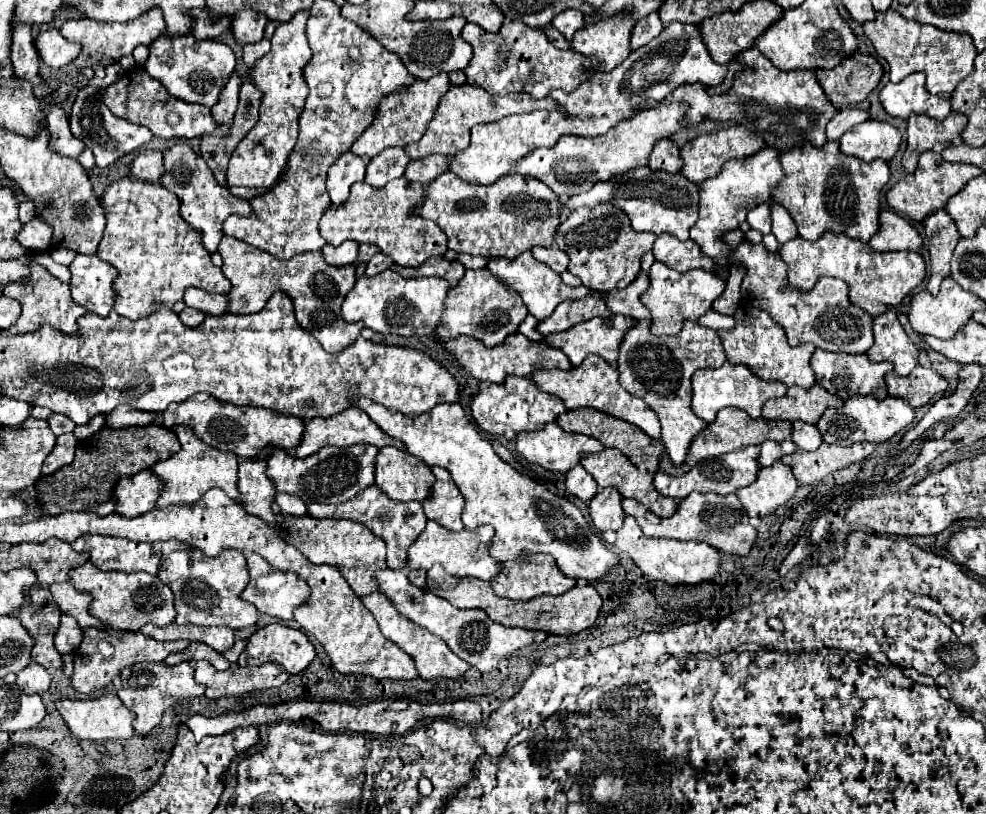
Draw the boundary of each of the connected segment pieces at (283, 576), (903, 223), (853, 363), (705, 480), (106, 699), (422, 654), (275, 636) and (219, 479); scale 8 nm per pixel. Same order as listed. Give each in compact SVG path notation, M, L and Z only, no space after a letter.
M243 551L243 555L247 559L247 569L249 569L251 581L245 587L245 591L241 593L241 599L253 603L259 613L265 613L265 615L273 615L273 617L291 621L293 619L293 611L297 607L301 607L303 603L307 603L307 599L311 595L311 587L307 587L307 583L301 581L293 573L283 573L283 571L273 569L261 555L255 555L253 551Z
M881 211L879 231L869 241L873 251L919 251L923 239L919 231L901 215Z
M817 349L811 357L811 367L817 375L817 383L831 391L833 395L841 397L847 401L853 395L871 395L875 399L885 399L887 397L887 387L885 387L885 373L889 373L893 367L891 363L873 363L867 359L865 353L861 355L849 355L849 353L829 353L823 349Z
M747 447L743 451L731 451L727 455L719 455L715 459L703 459L699 463L695 463L695 467L691 467L691 471L687 471L681 477L673 477L667 475L663 471L657 471L655 475L655 487L661 495L669 495L669 497L677 497L677 499L685 499L691 491L699 491L699 493L719 493L719 495L729 495L729 493L737 493L737 489L751 485L757 479L759 473L759 447Z
M115 693L101 695L99 699L63 699L57 701L57 709L69 725L71 733L83 741L111 741L111 739L131 739L133 729L133 713L117 699Z
M379 591L377 593L371 593L367 597L361 597L363 605L375 615L377 623L379 623L379 629L381 633L391 639L393 643L397 643L407 655L411 655L411 659L415 661L415 667L419 671L419 677L421 679L437 679L437 677L443 677L443 679L459 679L463 677L463 673L469 669L469 663L465 663L463 659L459 659L445 643L443 639L431 635L427 629L419 627L417 623L411 623L407 617L399 615L399 611L395 611L391 599L387 599L387 595L381 595Z
M275 623L255 631L249 637L247 647L239 657L239 665L259 667L263 663L275 663L287 673L297 675L307 669L313 659L315 647L305 633Z
M175 427L175 435L181 441L181 451L175 453L171 459L155 463L151 471L155 471L163 481L165 489L157 507L163 509L173 503L195 503L199 501L209 489L219 487L225 491L227 497L239 503L239 489L237 489L237 455L235 453L221 453L215 447L199 441L189 427Z

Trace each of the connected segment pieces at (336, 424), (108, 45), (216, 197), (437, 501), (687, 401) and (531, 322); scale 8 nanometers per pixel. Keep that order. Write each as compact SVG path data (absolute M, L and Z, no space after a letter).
M349 407L329 419L305 419L305 433L301 439L301 445L295 451L289 451L295 457L307 457L315 451L319 451L321 447L351 447L351 445L375 445L375 447L387 447L387 445L395 445L395 439L391 439L385 431L379 431L379 425L375 425L369 415L365 411L359 411L357 407Z
M153 7L143 15L139 15L137 19L133 19L131 23L99 23L93 19L71 19L61 27L61 33L65 35L67 41L81 41L83 45L83 51L75 61L77 67L111 65L111 63L119 63L123 55L133 53L137 45L145 45L145 47L151 45L151 41L155 41L159 35L165 33L165 21L163 21L163 13L157 7Z
M177 143L163 153L165 173L161 177L161 185L175 193L181 201L181 217L201 233L201 243L209 253L215 253L219 241L223 237L223 221L229 215L249 215L251 205L247 199L237 199L229 193L227 187L221 187L211 171L187 171L187 155L195 155L193 149L185 143Z
M433 467L431 471L437 481L431 489L431 495L423 501L423 511L427 519L441 523L451 531L461 531L461 511L465 507L465 499L459 495L459 489L455 487L449 471L443 471L441 467Z
M639 275L629 287L615 289L605 293L607 307L613 313L623 313L629 317L635 317L639 323L625 335L621 349L619 349L619 379L621 385L635 397L643 397L645 403L659 415L661 421L661 441L665 445L667 457L675 467L681 467L687 459L687 451L695 435L699 435L709 423L699 419L691 411L691 375L697 369L715 369L723 365L725 351L721 345L721 339L715 331L701 327L697 323L687 321L683 325L683 331L675 337L663 335L655 337L649 331L649 311L639 301L641 293L649 287L649 277Z
M527 315L527 319L525 319L525 325L521 323L521 333L525 333L525 337L527 339L535 339L535 341L541 341L543 339L543 335L537 331L537 319L535 317L531 317L531 315Z

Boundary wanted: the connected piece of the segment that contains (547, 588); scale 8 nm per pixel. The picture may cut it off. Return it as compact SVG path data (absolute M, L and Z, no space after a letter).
M529 555L521 561L509 561L503 565L501 573L495 579L491 579L491 587L493 587L495 595L513 599L513 601L527 601L537 595L561 595L561 593L573 589L575 585L577 585L577 581L563 575L559 571L559 567L555 565L555 559L551 559L551 555Z

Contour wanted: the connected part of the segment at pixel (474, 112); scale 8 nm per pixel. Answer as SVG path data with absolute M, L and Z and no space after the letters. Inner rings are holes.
M469 83L461 85L461 87L451 87L443 95L443 99L441 99L441 103L437 107L437 115L433 117L433 121L427 127L425 135L417 143L407 145L405 153L411 159L423 159L423 157L435 155L435 153L457 155L459 151L467 149L469 131L471 131L473 125L499 121L499 119L503 119L507 115L515 115L515 113L531 113L535 109L553 109L553 107L555 107L555 101L551 97L545 97L545 99L539 99L539 101L533 99L527 93L509 93L505 97L493 97L487 91L479 89L479 87L471 87Z

